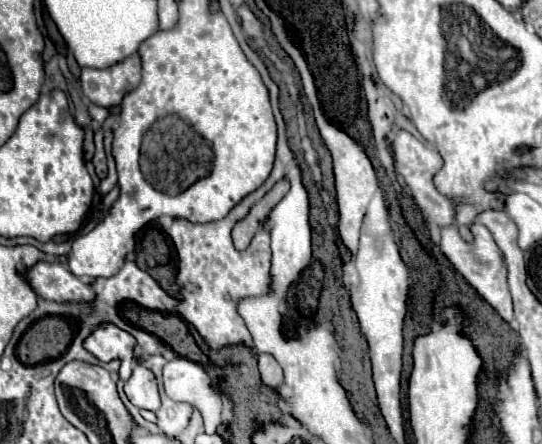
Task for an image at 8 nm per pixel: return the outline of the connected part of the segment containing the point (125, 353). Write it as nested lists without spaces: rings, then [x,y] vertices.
[[[101,325],[85,339],[85,349],[89,349],[99,361],[121,359],[119,373],[131,373],[135,363],[133,345],[135,339],[115,325]]]

